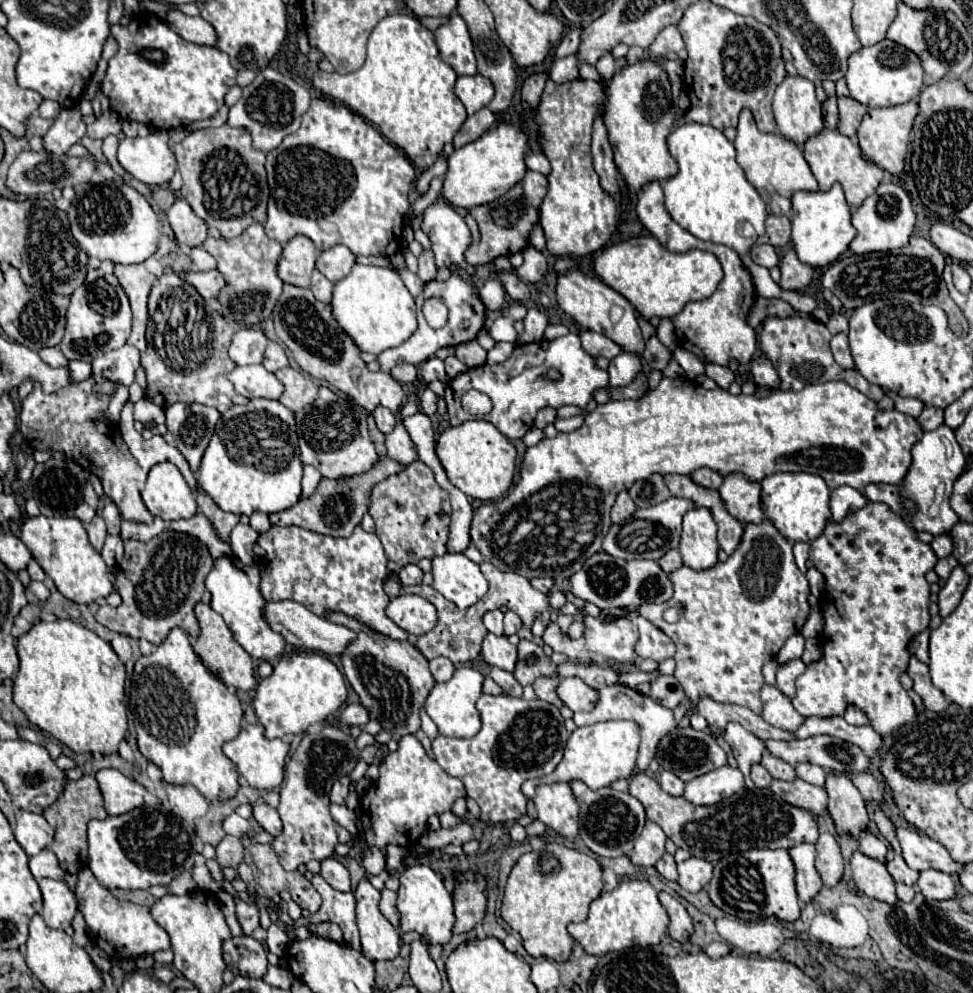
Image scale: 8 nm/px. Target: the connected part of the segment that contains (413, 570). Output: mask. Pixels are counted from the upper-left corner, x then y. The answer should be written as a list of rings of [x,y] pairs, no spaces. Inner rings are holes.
[[[416,563],[404,565],[398,573],[398,579],[402,585],[418,585],[418,583],[422,583],[422,569]]]

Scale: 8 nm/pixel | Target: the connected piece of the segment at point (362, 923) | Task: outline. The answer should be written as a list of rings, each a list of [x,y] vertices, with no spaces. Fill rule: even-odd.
[[[364,879],[354,891],[354,897],[356,897],[356,923],[360,929],[364,955],[372,961],[394,959],[400,951],[400,935],[378,909],[380,891],[374,889],[370,881]]]

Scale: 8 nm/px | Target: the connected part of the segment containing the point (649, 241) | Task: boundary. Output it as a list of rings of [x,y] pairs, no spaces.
[[[634,237],[604,249],[596,257],[594,271],[606,285],[624,295],[644,319],[674,317],[686,303],[710,297],[722,281],[722,265],[714,253],[700,249],[672,253],[656,237]]]

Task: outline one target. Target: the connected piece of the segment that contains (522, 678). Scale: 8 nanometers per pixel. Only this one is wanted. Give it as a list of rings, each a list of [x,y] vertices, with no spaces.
[[[522,639],[518,645],[518,663],[514,677],[522,685],[532,685],[532,681],[542,675],[556,675],[556,663],[552,663],[552,659],[542,651],[540,645]]]

